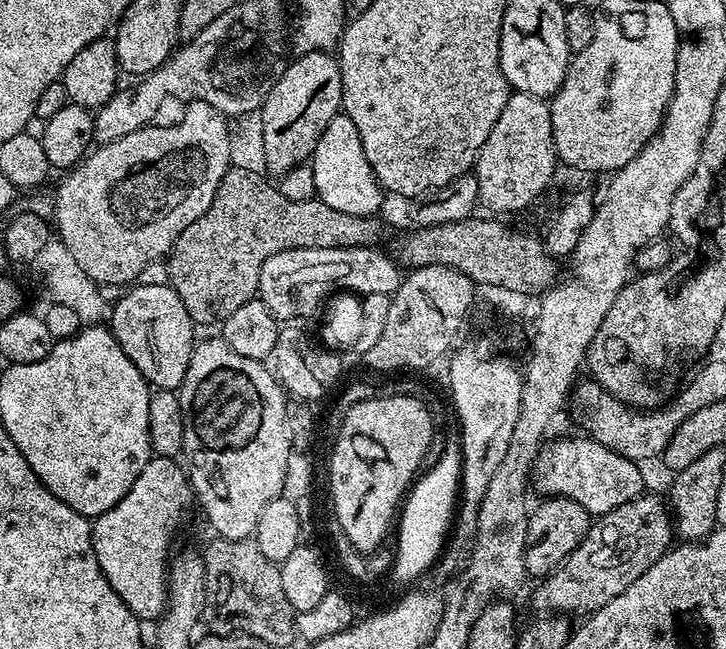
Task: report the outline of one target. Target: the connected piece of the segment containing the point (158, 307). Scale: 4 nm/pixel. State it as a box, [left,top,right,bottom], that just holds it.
[110,283,198,389]

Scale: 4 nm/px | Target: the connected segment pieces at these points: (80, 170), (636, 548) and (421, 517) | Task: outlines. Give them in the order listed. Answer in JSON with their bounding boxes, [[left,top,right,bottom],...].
[[54,100,233,286],[532,494,674,614],[391,426,462,584]]

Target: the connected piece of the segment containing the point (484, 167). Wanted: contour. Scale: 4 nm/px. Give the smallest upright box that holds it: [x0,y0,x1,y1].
[474,91,558,214]

